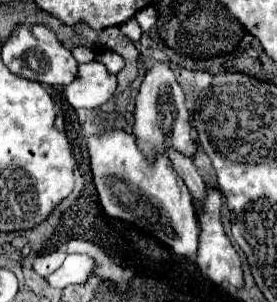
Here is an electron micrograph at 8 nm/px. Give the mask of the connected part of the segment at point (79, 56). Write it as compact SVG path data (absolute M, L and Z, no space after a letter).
M74 46L74 48L70 48L72 50L72 54L74 54L74 58L78 60L78 62L92 62L94 60L94 50L90 50L90 48L86 48L86 46Z

